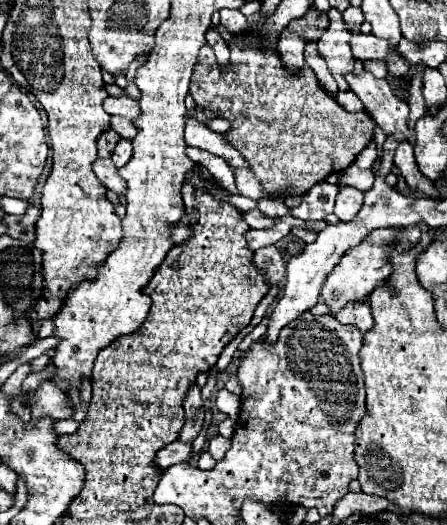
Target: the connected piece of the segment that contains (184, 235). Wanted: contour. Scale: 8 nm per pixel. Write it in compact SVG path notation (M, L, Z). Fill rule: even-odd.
M186 226L186 228L174 228L174 230L170 232L170 238L172 238L174 244L182 244L182 242L190 240L192 234L194 234L194 228L190 228L190 226Z

